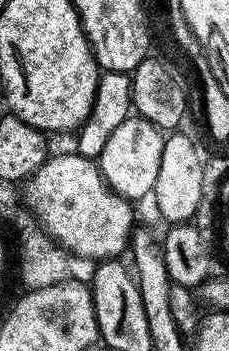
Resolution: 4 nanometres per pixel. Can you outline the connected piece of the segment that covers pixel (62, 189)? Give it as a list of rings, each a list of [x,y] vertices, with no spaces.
[[[79,152],[53,155],[23,188],[23,199],[25,196],[33,208],[43,231],[68,252],[101,262],[115,259],[123,255],[125,246],[127,249],[136,222],[133,205],[110,188],[95,159]]]

